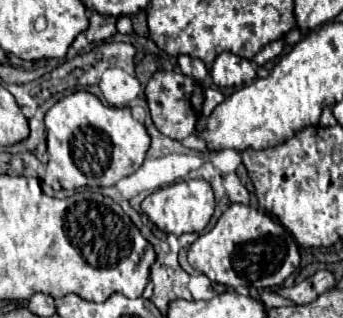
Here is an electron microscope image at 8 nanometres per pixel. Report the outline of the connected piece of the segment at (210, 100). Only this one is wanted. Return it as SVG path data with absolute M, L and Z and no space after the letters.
M205 87L205 89L203 89L203 109L201 109L201 113L203 113L203 115L209 115L223 99L225 99L225 97L221 95L221 91L215 91L215 89L211 89L211 87Z

